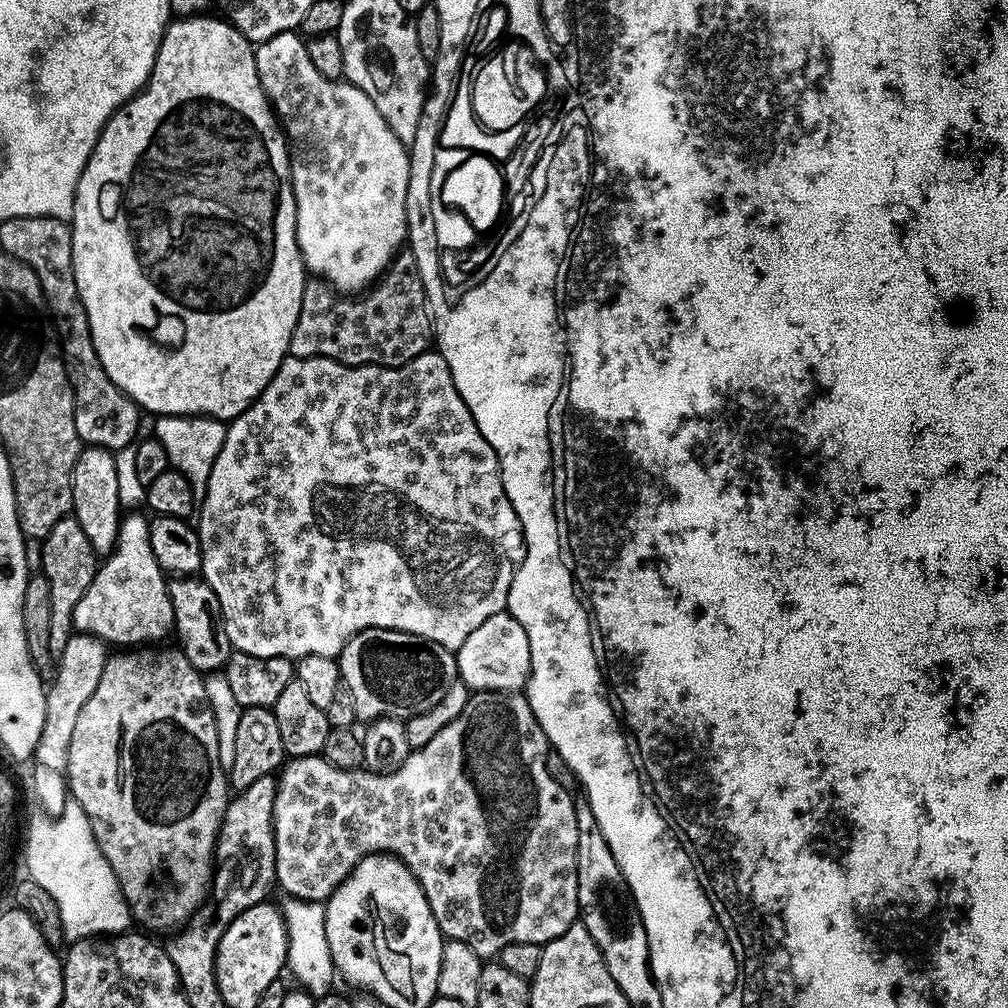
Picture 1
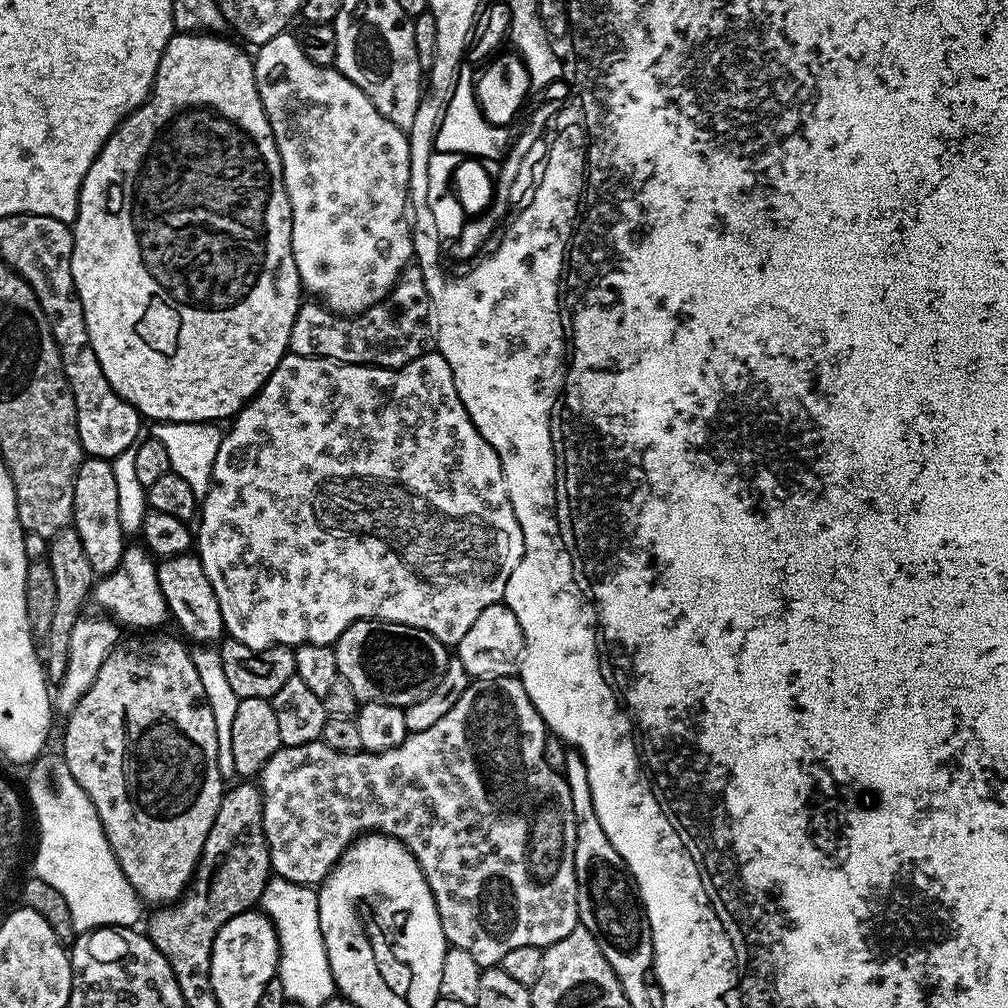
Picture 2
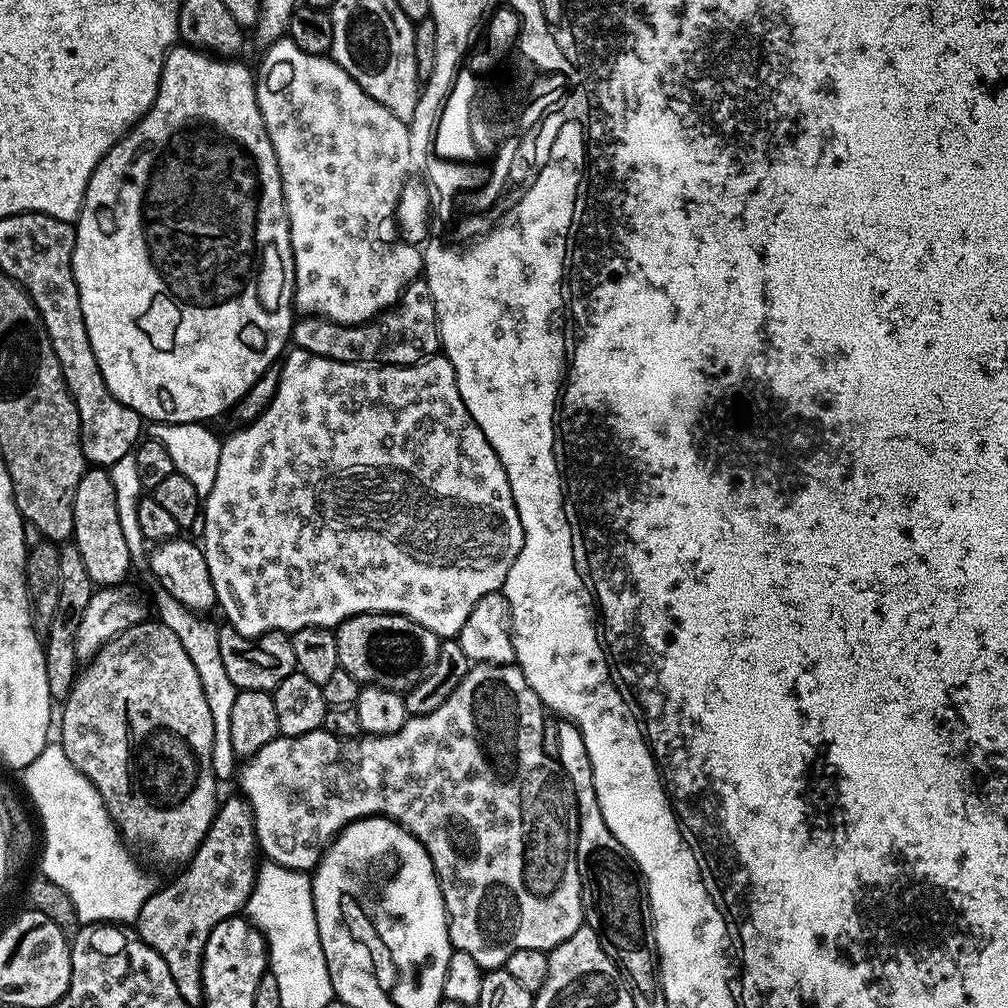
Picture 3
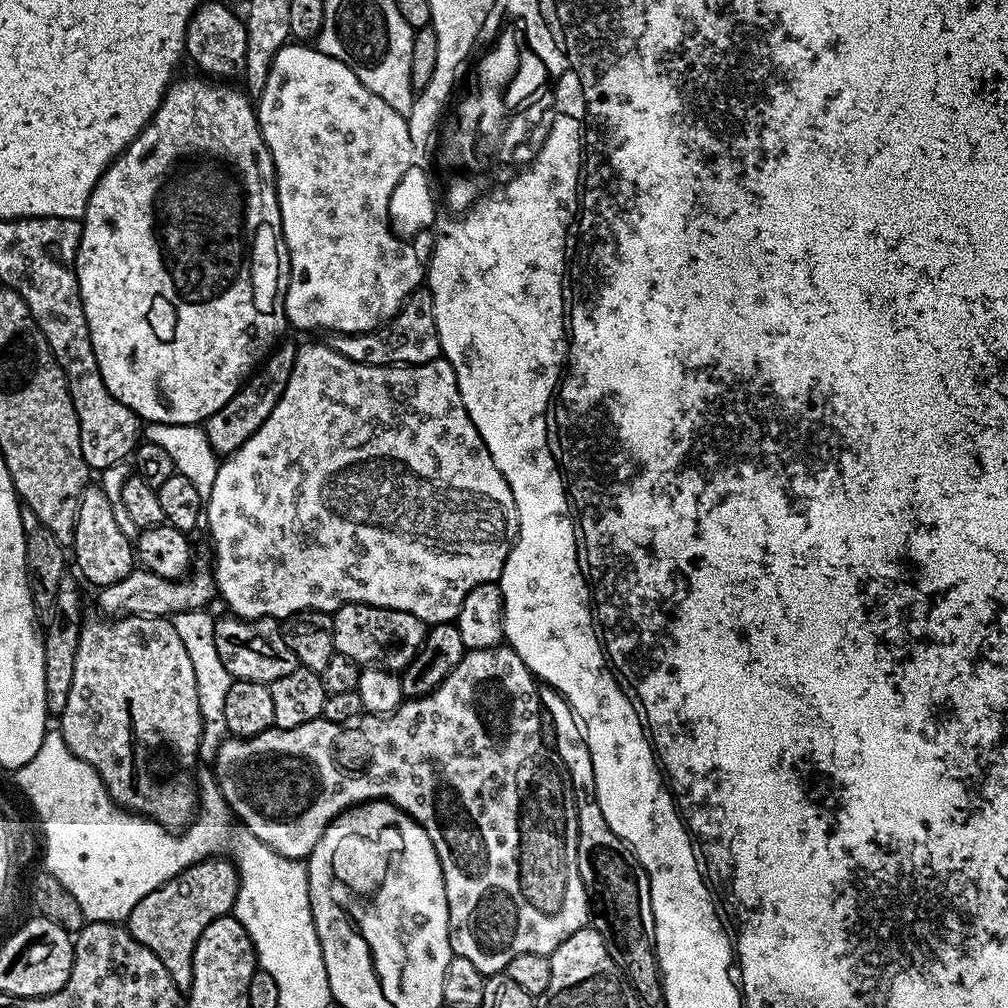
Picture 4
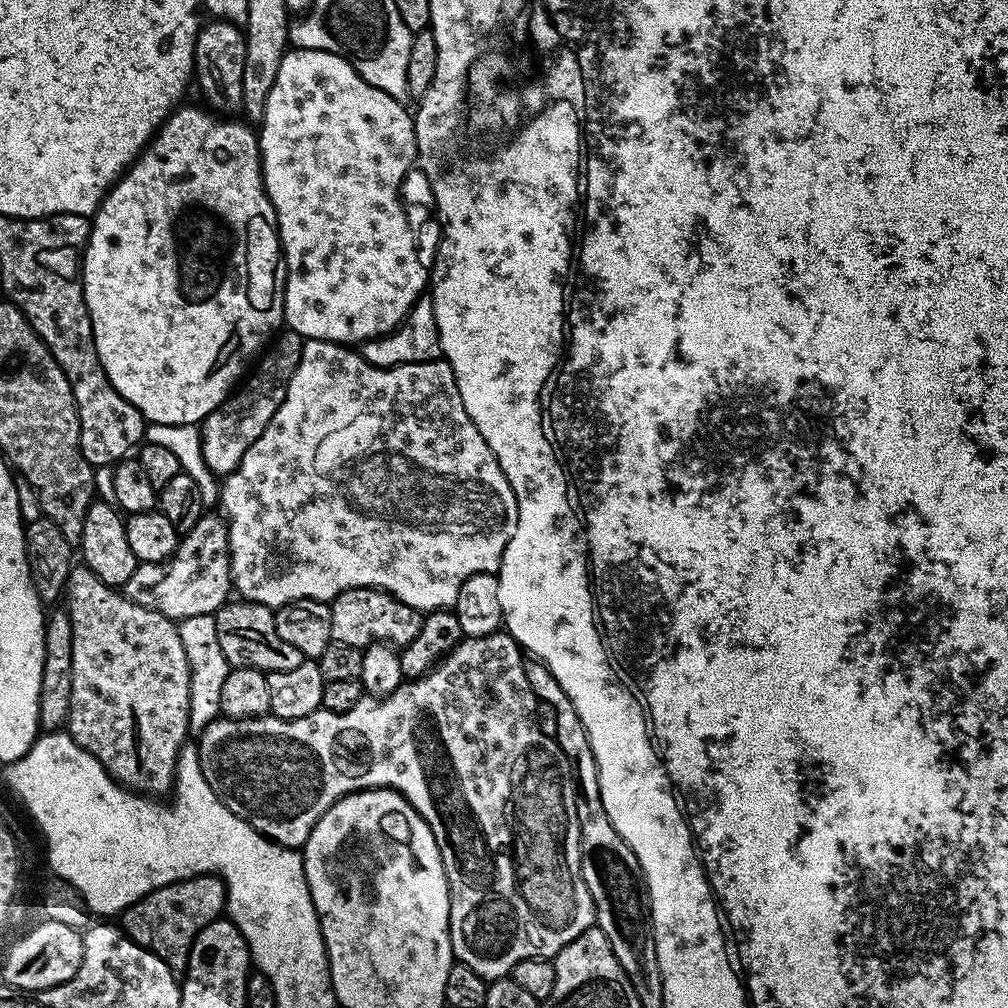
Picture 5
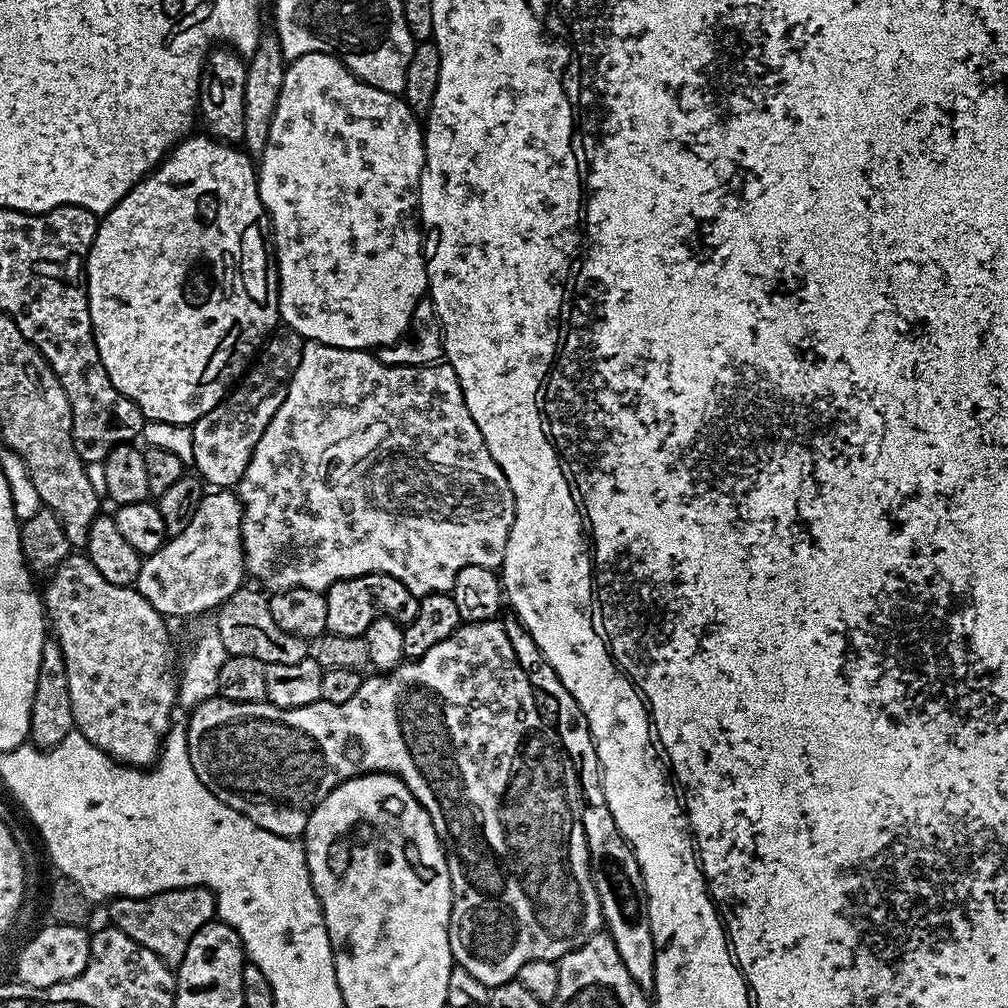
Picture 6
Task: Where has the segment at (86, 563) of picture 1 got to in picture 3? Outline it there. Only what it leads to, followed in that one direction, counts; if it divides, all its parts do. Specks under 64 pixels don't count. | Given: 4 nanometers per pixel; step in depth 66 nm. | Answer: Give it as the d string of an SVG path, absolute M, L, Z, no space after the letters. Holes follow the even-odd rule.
M64 542L59 545L58 554L58 610L54 610L54 618L50 622L50 630L43 641L44 661L46 662L46 686L50 686L53 701L67 700L78 675L78 661L75 654L75 631L82 621L83 611L90 603L94 585L90 574L86 574L86 565L82 562L82 554L78 554L75 543Z

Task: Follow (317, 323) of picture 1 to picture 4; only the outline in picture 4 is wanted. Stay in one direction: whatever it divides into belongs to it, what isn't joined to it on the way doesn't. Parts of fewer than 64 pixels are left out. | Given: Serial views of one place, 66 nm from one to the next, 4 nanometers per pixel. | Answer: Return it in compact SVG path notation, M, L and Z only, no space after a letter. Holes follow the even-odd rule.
M426 286L415 288L408 300L400 307L396 316L369 332L360 332L352 336L348 332L338 332L327 337L328 347L333 348L342 358L350 358L359 364L370 366L407 366L425 364L441 359L438 326L434 322L434 298Z

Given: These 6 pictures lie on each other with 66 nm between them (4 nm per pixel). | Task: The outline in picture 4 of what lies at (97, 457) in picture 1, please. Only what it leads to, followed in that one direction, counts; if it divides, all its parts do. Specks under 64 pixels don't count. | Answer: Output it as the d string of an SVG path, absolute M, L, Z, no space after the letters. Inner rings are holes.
M89 483L84 489L78 506L74 542L70 546L70 552L71 555L72 552L76 555L75 571L81 577L84 575L90 583L97 584L96 588L100 590L122 582L137 567L133 541L122 534L122 529L114 518L113 503L99 483Z

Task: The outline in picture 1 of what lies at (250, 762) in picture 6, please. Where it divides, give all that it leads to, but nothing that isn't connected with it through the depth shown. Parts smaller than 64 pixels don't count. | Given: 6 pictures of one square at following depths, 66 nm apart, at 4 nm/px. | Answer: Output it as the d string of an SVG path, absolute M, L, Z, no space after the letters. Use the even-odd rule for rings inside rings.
M472 692L469 695L466 706L462 710L462 714L458 714L458 718L454 718L454 722L450 722L446 726L442 726L442 730L438 730L438 734L434 734L434 738L430 738L430 742L426 742L426 746L414 748L409 751L408 757L402 762L402 766L398 766L392 772L370 772L363 767L359 768L339 768L331 764L323 754L315 756L293 756L279 769L278 779L276 782L276 797L274 798L274 814L272 815L272 825L274 826L274 842L276 843L276 884L282 891L293 900L310 900L313 902L327 902L334 894L334 890L343 880L345 880L352 871L356 869L356 864L362 858L367 856L375 856L377 854L387 854L395 856L405 864L414 874L416 881L422 886L422 890L426 894L426 902L430 906L430 910L434 914L434 918L438 922L441 933L447 939L457 940L458 942L466 942L466 946L470 946L470 950L474 950L474 954L478 954L482 958L499 957L500 951L506 946L510 946L514 942L534 942L538 945L549 944L554 938L558 938L564 933L571 924L577 923L580 907L578 906L578 874L576 873L576 851L578 850L578 818L576 817L576 800L574 796L568 793L569 789L565 785L554 782L554 778L550 778L550 774L546 770L546 758L550 751L550 745L546 734L542 730L542 726L538 726L538 718L534 718L534 710L530 710L528 705L528 697L524 694L514 692Z

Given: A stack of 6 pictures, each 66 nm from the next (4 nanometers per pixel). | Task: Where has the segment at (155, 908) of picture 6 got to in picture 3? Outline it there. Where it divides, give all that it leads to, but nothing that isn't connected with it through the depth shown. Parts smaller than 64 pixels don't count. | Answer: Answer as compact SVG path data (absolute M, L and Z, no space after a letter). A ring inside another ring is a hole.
M233 794L229 800L219 801L216 816L192 859L177 871L181 872L165 888L157 887L146 902L142 902L134 931L166 962L166 970L170 970L178 994L186 998L189 1006L200 1006L204 1002L202 958L210 930L214 930L218 922L245 911L256 881L256 856L258 845L252 811L243 796Z

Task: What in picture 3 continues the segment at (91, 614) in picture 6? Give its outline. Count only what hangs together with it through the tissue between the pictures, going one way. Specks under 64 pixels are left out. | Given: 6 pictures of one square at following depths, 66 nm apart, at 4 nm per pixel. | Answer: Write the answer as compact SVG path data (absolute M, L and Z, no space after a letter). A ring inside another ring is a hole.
M152 618L145 619L143 623L127 625L124 632L118 633L112 640L101 646L94 657L83 665L67 700L63 701L62 708L64 713L61 716L59 713L58 716L58 728L60 724L58 743L64 748L66 758L74 762L74 766L96 787L98 794L104 799L106 810L115 822L124 843L133 849L141 848L142 851L149 852L154 859L161 860L164 864L180 866L191 860L196 848L208 833L208 827L212 824L218 807L218 795L216 796L218 781L211 766L214 721L211 718L209 703L206 702L206 694L203 693L202 684L199 682L198 671L173 630Z

